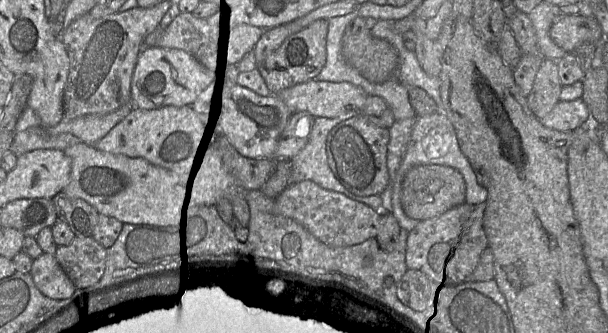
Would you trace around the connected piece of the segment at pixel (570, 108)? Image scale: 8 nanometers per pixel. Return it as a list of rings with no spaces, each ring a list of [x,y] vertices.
[[[581,99],[559,101],[540,122],[549,129],[570,132],[589,124],[590,113]]]

